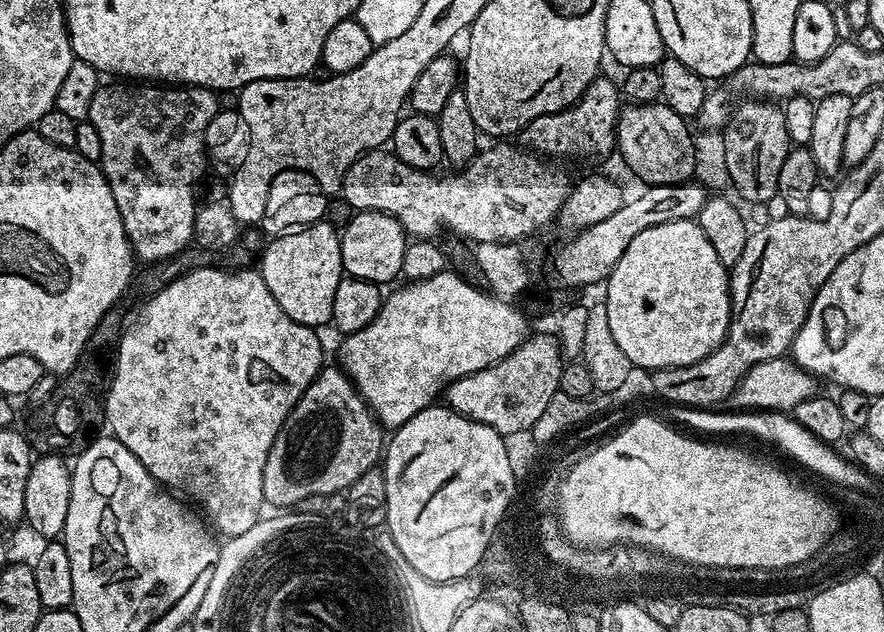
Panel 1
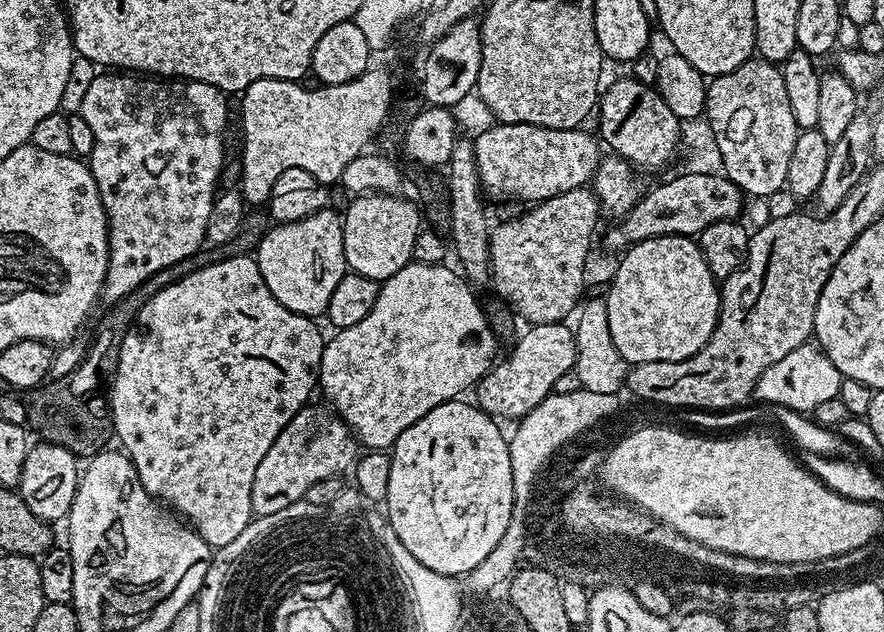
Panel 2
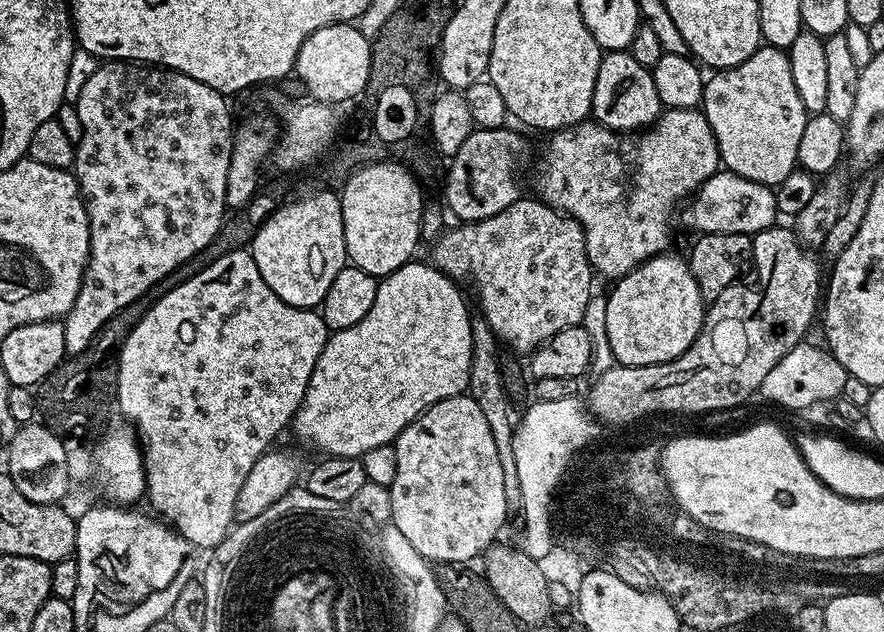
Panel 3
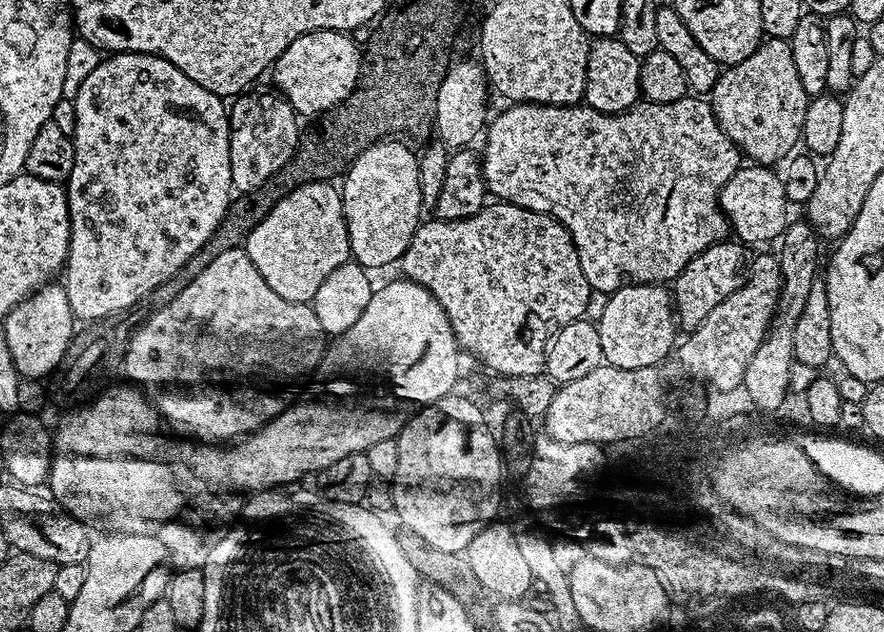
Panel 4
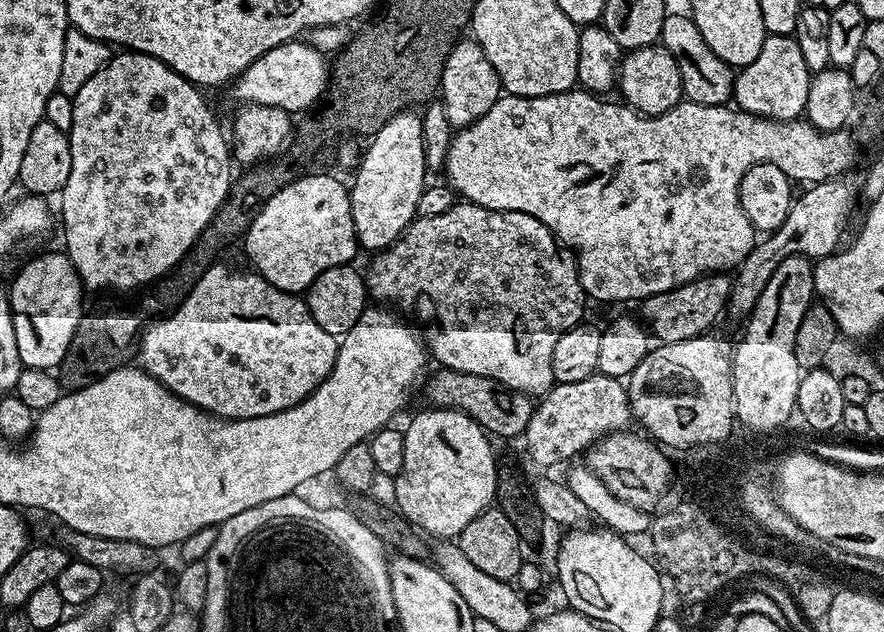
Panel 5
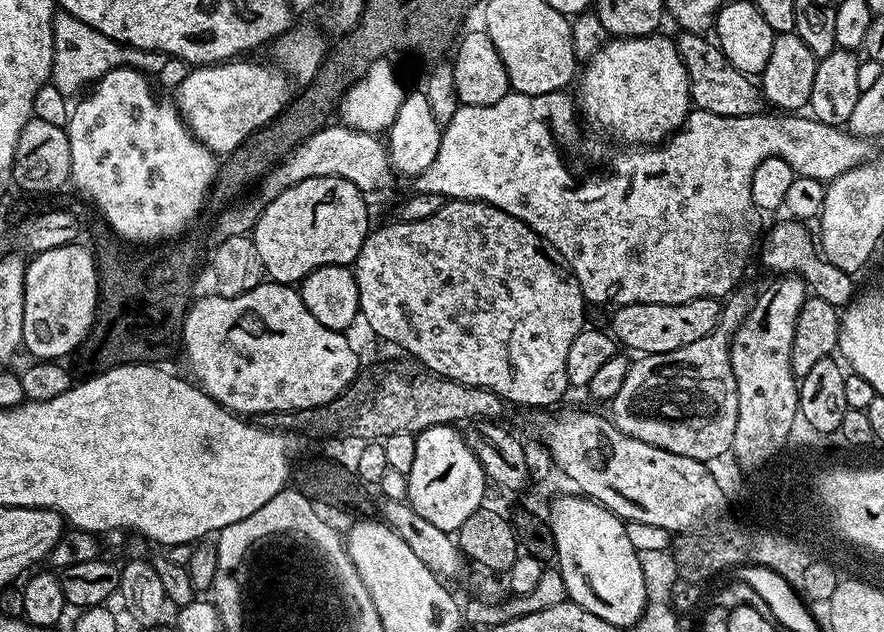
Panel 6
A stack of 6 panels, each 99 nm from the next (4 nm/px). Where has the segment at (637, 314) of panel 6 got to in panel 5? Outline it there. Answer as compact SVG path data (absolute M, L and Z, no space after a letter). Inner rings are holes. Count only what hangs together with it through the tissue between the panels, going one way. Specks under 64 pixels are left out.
M705 274L694 282L683 284L662 294L654 294L639 305L639 315L649 333L661 344L682 342L686 338L703 336L708 328L721 315L725 315L728 307L728 295L732 289L732 276L728 274Z

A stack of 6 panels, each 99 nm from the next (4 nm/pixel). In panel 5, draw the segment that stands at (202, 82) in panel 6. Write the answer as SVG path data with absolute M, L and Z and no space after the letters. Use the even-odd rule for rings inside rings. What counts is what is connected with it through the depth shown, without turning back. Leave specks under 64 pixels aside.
M303 39L287 40L285 44L266 50L243 74L234 81L236 96L245 105L280 107L289 114L304 114L316 99L325 95L330 83L330 64L316 48L303 44Z

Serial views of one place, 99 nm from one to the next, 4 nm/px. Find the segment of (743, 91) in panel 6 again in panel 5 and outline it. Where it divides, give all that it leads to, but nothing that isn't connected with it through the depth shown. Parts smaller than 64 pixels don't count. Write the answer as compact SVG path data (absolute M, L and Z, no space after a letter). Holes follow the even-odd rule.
M669 11L662 22L662 34L659 43L678 62L678 70L682 78L683 99L698 102L706 106L727 105L732 100L732 82L734 69L731 64L722 62L710 46L706 46L706 38L702 38L702 30L692 21L691 15Z

